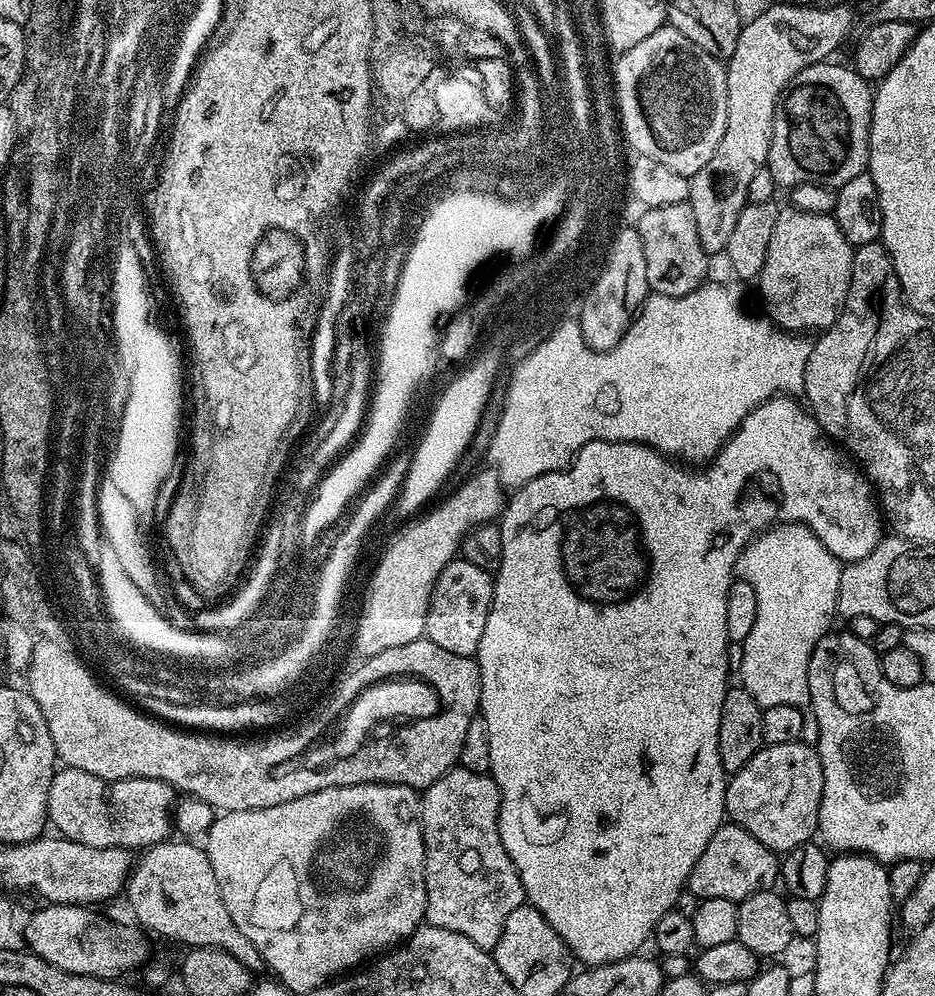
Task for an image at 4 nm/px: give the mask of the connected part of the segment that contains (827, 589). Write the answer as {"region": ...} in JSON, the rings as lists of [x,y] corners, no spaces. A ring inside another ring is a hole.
{"region":[[[777,524],[761,532],[754,540],[748,541],[747,546],[741,552],[738,562],[736,563],[736,572],[739,579],[750,582],[750,586],[754,586],[754,590],[758,594],[758,619],[754,622],[754,630],[750,630],[750,634],[742,641],[744,653],[740,656],[740,676],[742,679],[742,687],[747,690],[750,695],[756,699],[760,707],[765,709],[770,706],[792,706],[794,708],[807,709],[810,704],[810,686],[808,685],[808,667],[810,666],[810,658],[814,654],[814,646],[819,640],[827,636],[833,627],[832,616],[837,615],[836,611],[836,591],[840,585],[840,569],[842,562],[834,554],[830,554],[830,550],[826,550],[826,546],[822,546],[822,542],[811,532],[804,524]]]}

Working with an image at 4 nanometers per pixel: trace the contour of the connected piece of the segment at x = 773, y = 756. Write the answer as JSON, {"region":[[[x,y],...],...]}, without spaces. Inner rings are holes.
{"region":[[[769,744],[756,752],[742,770],[727,777],[724,811],[731,823],[754,834],[762,846],[787,854],[817,835],[823,781],[820,754],[813,745]]]}

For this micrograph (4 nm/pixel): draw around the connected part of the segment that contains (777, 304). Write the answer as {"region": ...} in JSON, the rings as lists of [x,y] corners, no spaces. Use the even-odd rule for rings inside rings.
{"region":[[[791,206],[781,207],[776,213],[774,235],[770,250],[758,277],[760,300],[764,303],[767,319],[789,334],[819,334],[836,320],[836,313],[844,304],[852,277],[853,245],[846,242],[838,222],[830,214],[806,214]]]}

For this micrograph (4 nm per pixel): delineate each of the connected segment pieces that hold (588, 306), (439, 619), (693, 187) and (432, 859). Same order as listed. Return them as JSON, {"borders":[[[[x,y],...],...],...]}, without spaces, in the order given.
{"borders":[[[[624,232],[616,243],[616,249],[613,249],[612,263],[603,279],[596,285],[596,291],[592,292],[589,302],[579,305],[580,333],[596,352],[609,352],[624,337],[626,330],[636,319],[636,313],[650,295],[646,280],[646,259],[641,259],[640,240],[633,232]]],[[[457,558],[448,563],[442,570],[442,574],[438,574],[438,582],[432,591],[424,627],[426,639],[434,642],[434,646],[442,646],[442,650],[450,650],[450,654],[475,657],[478,642],[482,642],[482,633],[486,631],[486,618],[492,609],[493,583],[493,573],[482,570],[482,566],[474,566],[474,562],[466,562],[463,558]]],[[[772,4],[764,8],[753,20],[745,19],[740,25],[738,46],[734,46],[734,54],[726,62],[726,134],[722,134],[722,142],[718,142],[718,150],[714,150],[714,158],[698,170],[688,181],[690,194],[686,203],[694,210],[694,222],[698,222],[698,238],[705,252],[723,253],[730,242],[730,233],[738,223],[738,214],[742,214],[744,205],[748,203],[750,181],[758,170],[768,163],[768,151],[774,130],[776,108],[780,97],[784,95],[789,82],[806,66],[825,63],[844,44],[844,39],[852,32],[852,23],[856,16],[844,4],[836,4],[833,8],[807,8],[804,4]]],[[[452,767],[423,789],[420,796],[420,825],[426,854],[424,869],[428,901],[424,911],[425,921],[442,930],[454,930],[454,934],[470,938],[470,942],[479,948],[495,948],[498,938],[502,938],[502,926],[506,926],[506,918],[526,900],[518,870],[510,854],[506,854],[506,846],[502,846],[499,786],[488,772]]]]}

